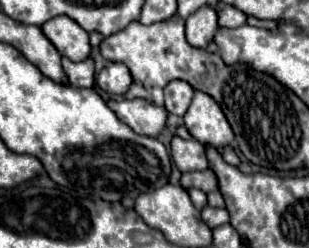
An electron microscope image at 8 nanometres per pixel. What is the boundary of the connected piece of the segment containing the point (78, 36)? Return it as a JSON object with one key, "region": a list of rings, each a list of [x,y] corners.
{"region":[[[58,16],[50,22],[44,22],[40,28],[62,56],[68,56],[74,62],[86,60],[90,56],[92,50],[88,44],[88,34],[74,20]]]}

